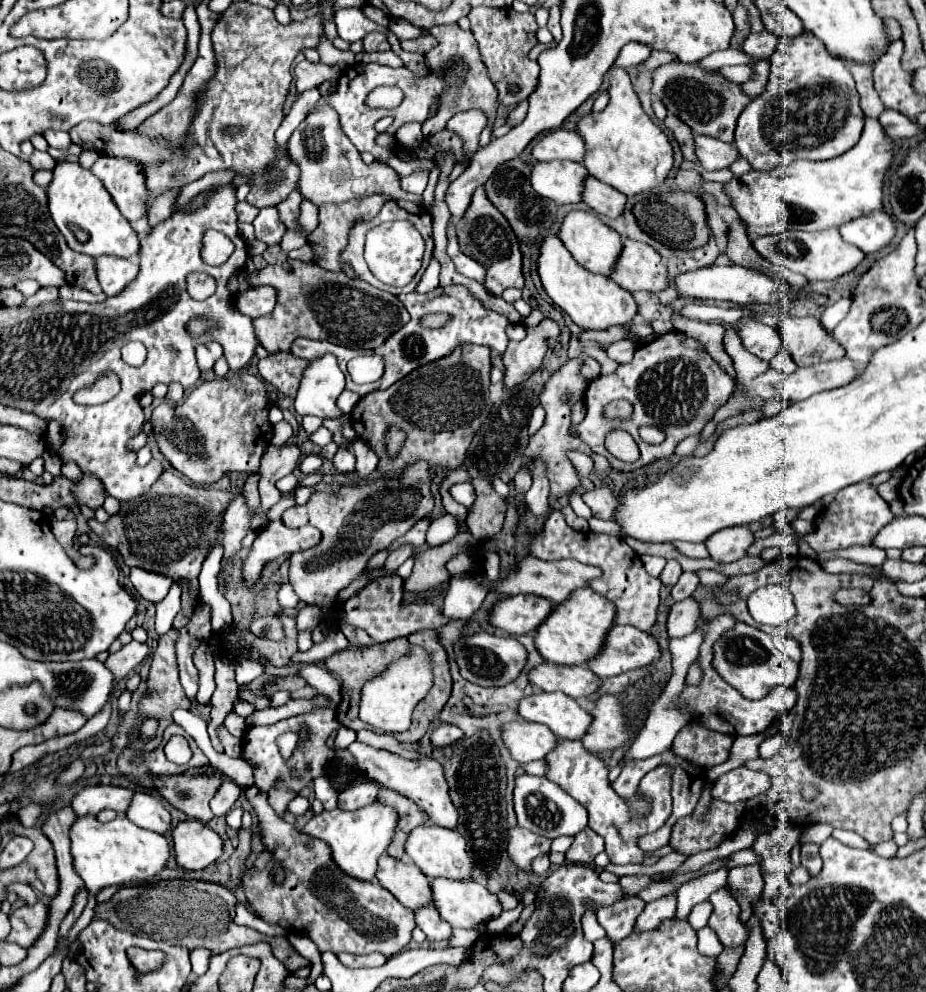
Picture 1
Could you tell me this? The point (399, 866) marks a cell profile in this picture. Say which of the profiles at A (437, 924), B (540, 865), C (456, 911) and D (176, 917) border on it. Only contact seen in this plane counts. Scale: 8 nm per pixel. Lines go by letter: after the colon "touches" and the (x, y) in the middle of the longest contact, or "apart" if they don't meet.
A: touches (423, 907)
B: apart
C: touches (432, 893)
D: apart

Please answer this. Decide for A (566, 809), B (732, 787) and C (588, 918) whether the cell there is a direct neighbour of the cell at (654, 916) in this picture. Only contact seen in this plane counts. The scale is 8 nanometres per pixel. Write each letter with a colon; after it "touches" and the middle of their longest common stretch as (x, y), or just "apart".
A: apart
B: apart
C: apart

